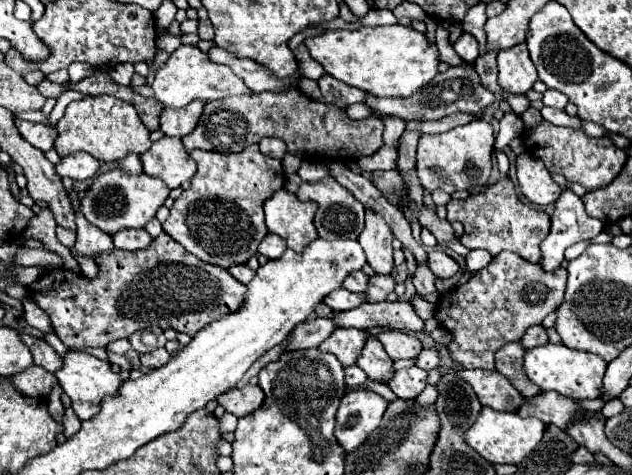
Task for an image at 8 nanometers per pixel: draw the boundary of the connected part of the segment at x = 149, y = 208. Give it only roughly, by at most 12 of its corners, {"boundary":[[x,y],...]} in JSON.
{"boundary":[[111,169],[81,199],[113,235],[145,227],[169,197],[165,181]]}

